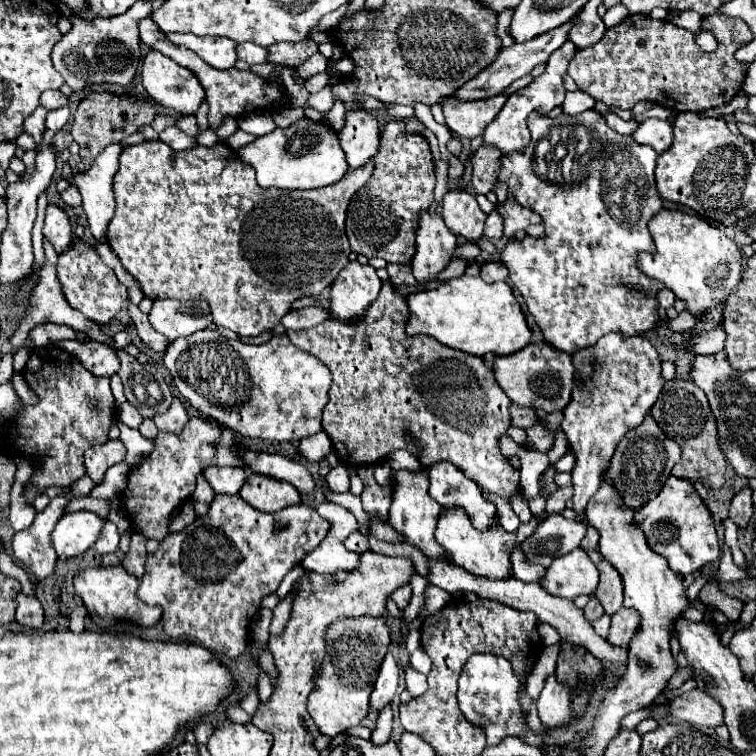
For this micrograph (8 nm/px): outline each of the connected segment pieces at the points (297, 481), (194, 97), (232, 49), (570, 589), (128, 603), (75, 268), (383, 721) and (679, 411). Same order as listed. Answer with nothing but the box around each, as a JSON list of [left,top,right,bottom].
[[244,452,318,494],[142,50,204,114],[164,32,238,70],[542,548,598,600],[74,566,162,628],[56,240,128,324],[372,704,392,744],[652,380,726,488]]

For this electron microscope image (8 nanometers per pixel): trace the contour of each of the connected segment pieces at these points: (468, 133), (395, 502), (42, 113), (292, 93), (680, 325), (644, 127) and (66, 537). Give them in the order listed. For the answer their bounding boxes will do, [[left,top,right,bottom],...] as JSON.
[[442,94,508,140],[390,466,446,556],[24,106,46,144],[282,66,326,120],[666,312,698,332],[632,118,672,154],[52,510,106,558]]

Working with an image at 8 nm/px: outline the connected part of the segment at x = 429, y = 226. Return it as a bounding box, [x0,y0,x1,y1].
[410,212,456,284]

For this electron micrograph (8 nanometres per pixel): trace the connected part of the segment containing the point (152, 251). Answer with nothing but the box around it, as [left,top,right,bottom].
[108,140,374,336]

